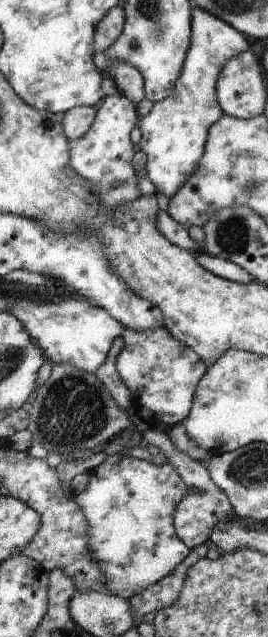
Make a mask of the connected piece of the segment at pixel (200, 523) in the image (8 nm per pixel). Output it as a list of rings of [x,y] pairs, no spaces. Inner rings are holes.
[[[149,429],[141,432],[141,436],[145,436],[149,444],[157,445],[161,454],[167,454],[169,456],[168,463],[173,465],[174,470],[177,471],[183,482],[193,488],[193,492],[185,495],[184,499],[181,499],[175,507],[174,527],[179,540],[187,548],[196,550],[198,547],[203,547],[204,542],[207,542],[212,535],[212,530],[217,523],[237,518],[237,514],[228,501],[227,495],[211,480],[207,469],[202,464],[189,458],[189,455],[185,453],[177,452],[174,449],[174,444],[165,433]]]

